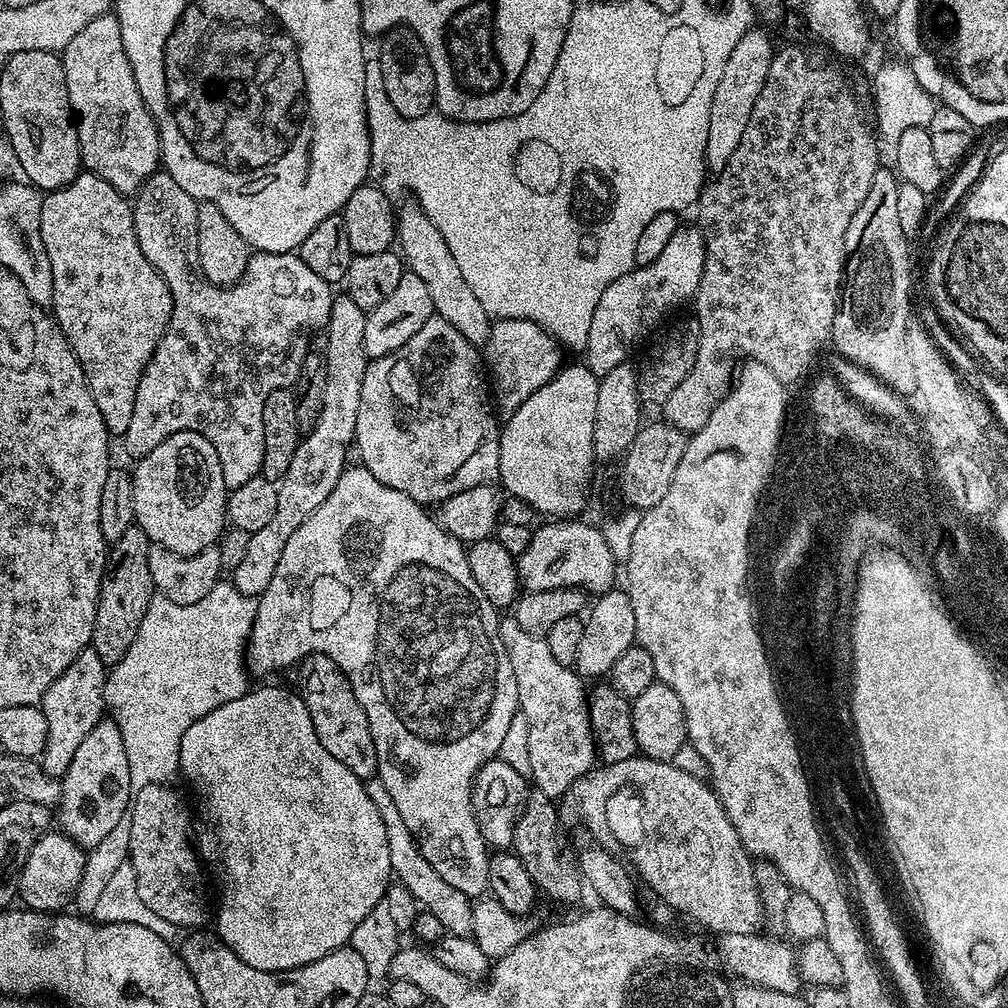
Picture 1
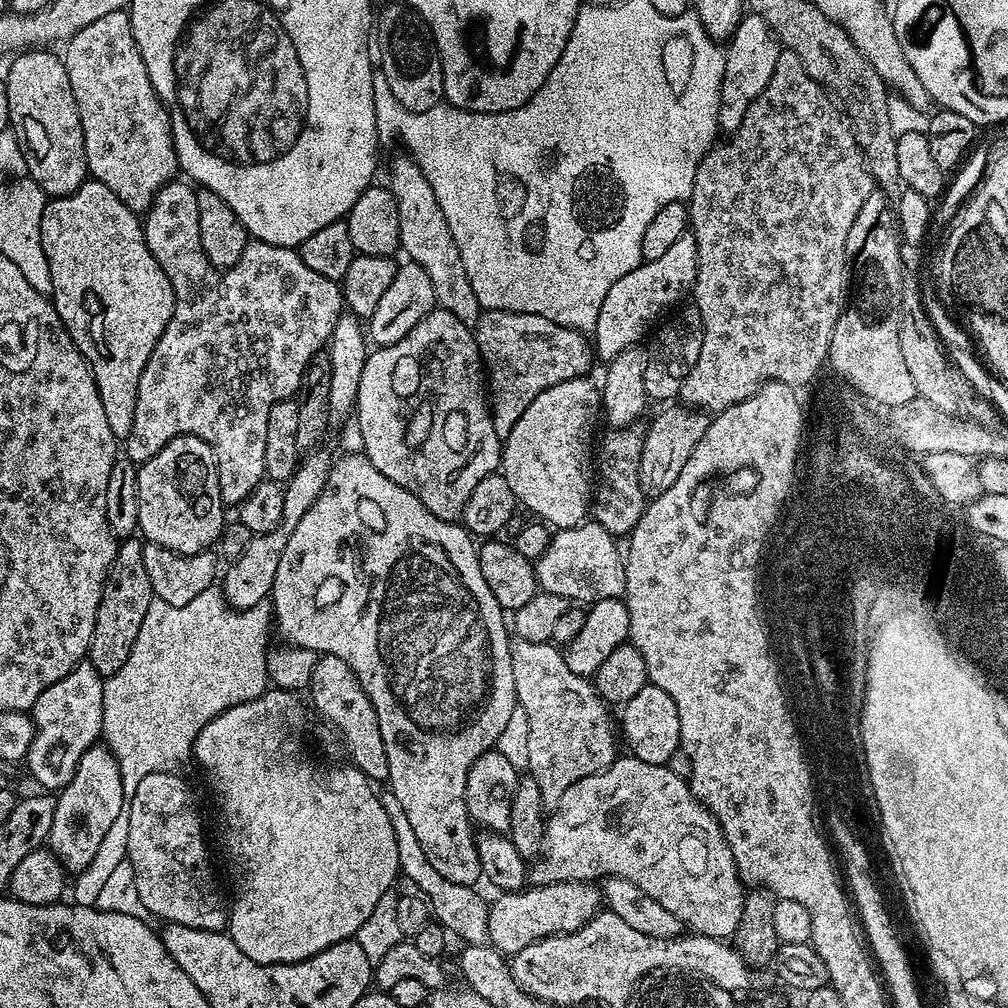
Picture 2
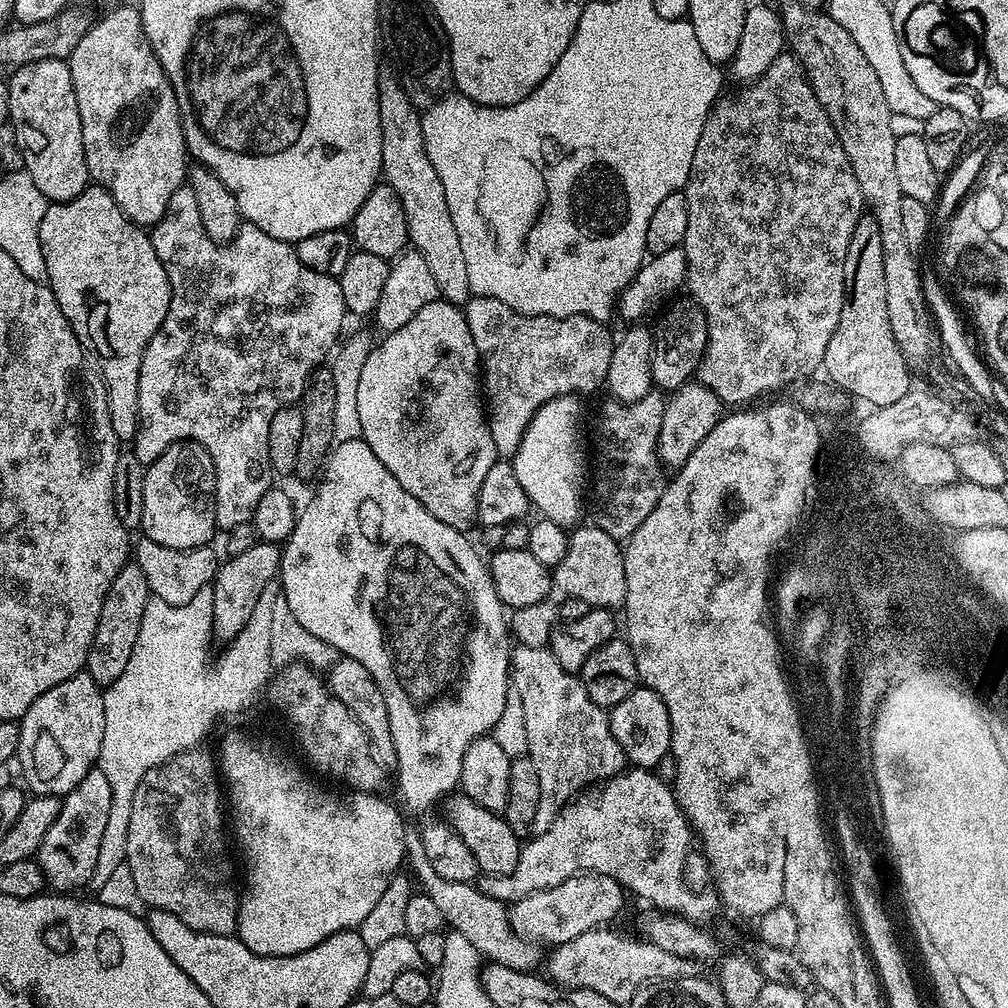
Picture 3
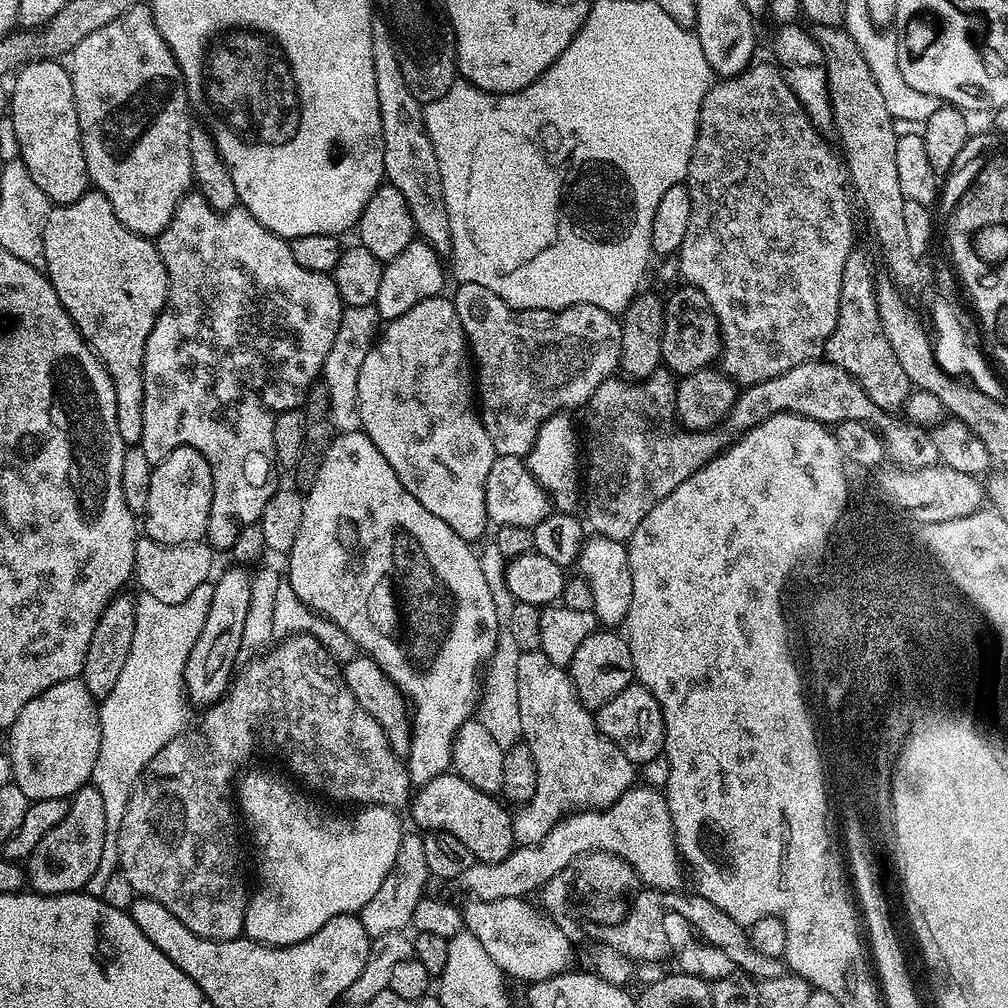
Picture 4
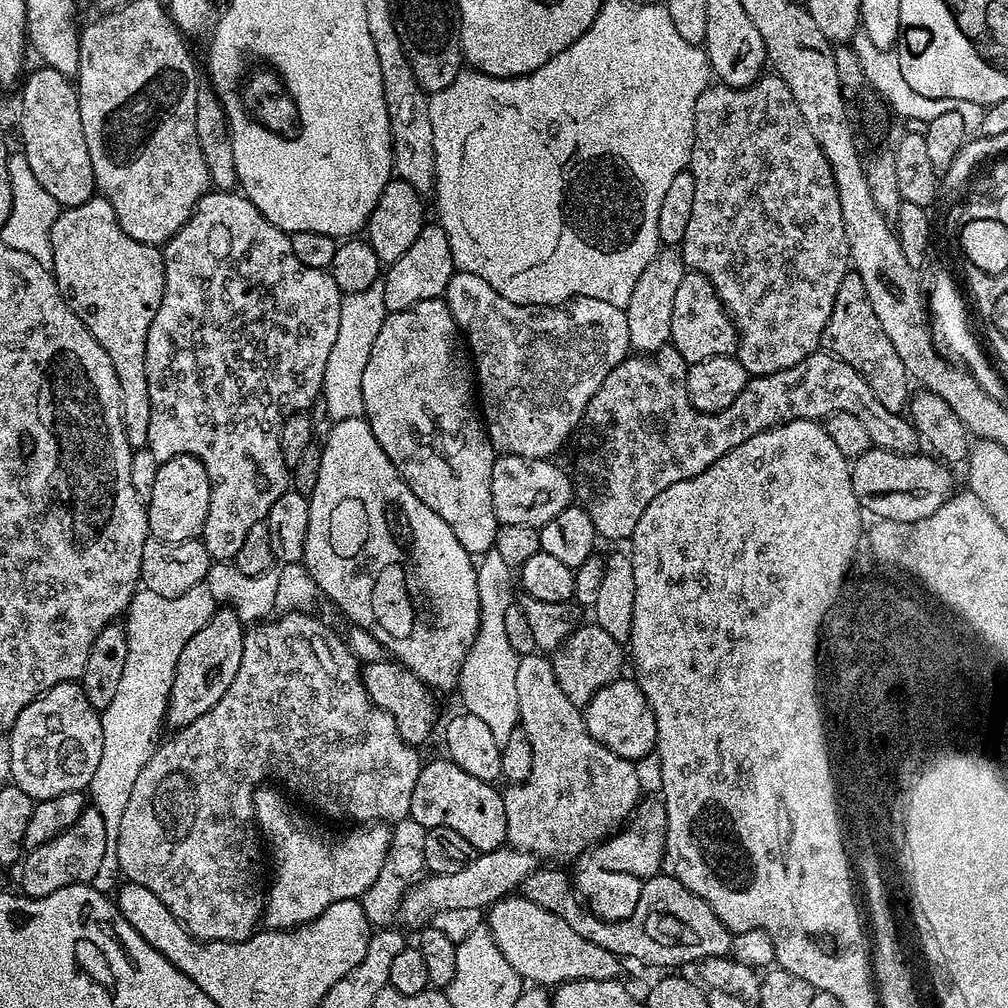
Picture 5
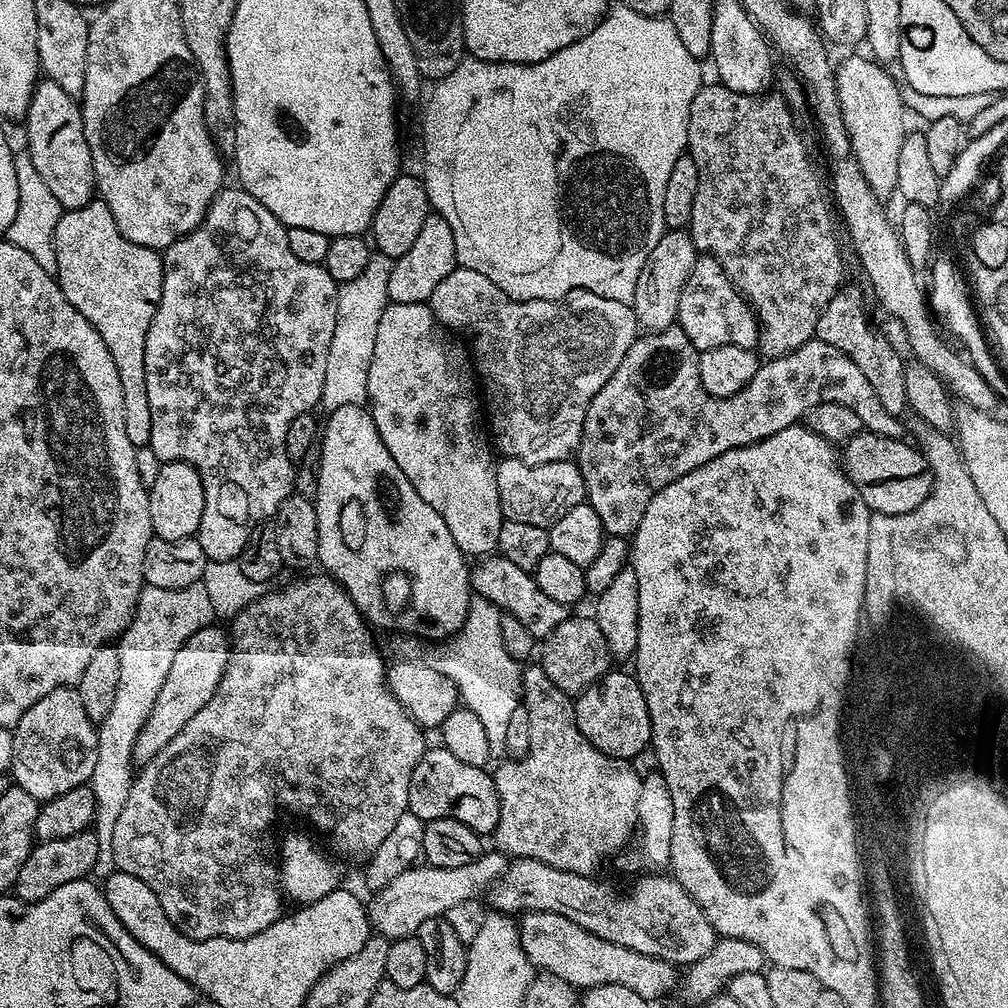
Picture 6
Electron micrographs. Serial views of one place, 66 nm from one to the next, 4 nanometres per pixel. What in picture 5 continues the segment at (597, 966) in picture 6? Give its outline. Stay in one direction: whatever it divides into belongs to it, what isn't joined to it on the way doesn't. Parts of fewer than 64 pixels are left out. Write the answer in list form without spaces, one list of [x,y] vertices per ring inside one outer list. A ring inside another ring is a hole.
[[[522,894],[505,896],[487,909],[486,925],[506,962],[533,985],[559,986],[565,980],[615,980],[621,975],[621,957],[594,946],[594,942],[586,942],[558,914],[530,902]]]

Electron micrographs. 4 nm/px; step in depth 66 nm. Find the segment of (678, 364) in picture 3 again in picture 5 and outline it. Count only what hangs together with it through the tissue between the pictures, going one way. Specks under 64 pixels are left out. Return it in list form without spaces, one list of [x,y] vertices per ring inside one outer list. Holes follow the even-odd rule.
[[[685,271],[678,291],[674,294],[674,318],[670,318],[670,344],[690,364],[702,362],[702,358],[730,356],[736,351],[738,333],[736,323],[724,308],[714,286],[700,272]]]

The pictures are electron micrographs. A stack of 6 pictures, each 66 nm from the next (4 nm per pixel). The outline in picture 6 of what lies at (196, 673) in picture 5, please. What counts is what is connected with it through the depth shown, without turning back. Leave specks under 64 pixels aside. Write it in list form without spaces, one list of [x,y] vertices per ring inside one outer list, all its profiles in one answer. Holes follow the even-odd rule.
[[[209,626],[198,630],[198,634],[190,634],[186,642],[182,642],[182,650],[174,654],[174,659],[162,682],[162,690],[158,690],[158,699],[154,701],[154,710],[150,710],[150,718],[138,730],[138,738],[134,742],[132,751],[132,762],[137,769],[145,768],[147,764],[210,702],[214,696],[214,690],[218,690],[218,682],[222,682],[222,674],[228,665],[228,654],[230,651],[230,636],[217,626]]]

